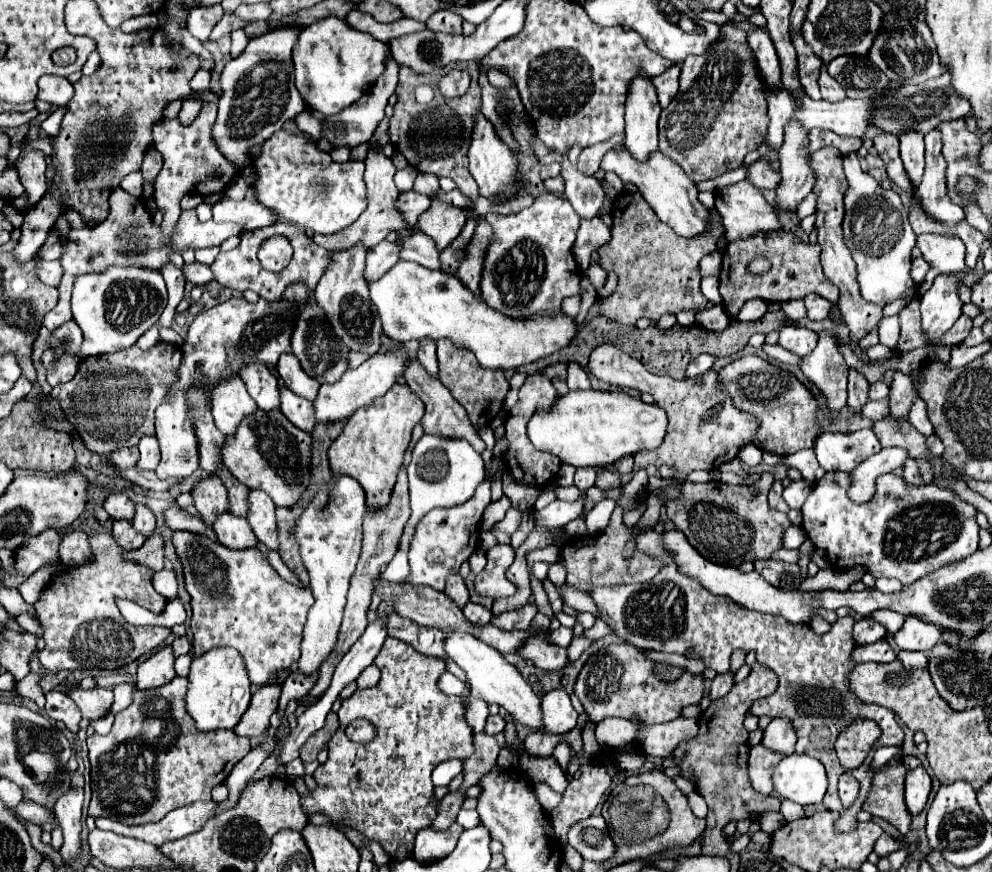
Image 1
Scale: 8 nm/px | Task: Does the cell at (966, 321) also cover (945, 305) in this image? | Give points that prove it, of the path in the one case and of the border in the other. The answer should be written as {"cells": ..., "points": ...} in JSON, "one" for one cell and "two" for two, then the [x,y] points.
{"cells":"two","points":[[930,342],[938,342],[939,339],[941,339],[943,335],[946,334],[946,332],[950,330],[950,328],[952,328],[952,326],[963,315]]}

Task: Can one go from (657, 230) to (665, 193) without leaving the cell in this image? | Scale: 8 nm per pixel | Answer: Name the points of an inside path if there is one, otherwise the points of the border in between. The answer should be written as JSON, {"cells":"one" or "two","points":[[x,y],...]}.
{"cells":"two","points":[[638,191],[640,191],[644,200],[652,207],[652,210],[656,212],[656,216],[662,222],[668,224],[676,234],[684,238],[696,238]]}

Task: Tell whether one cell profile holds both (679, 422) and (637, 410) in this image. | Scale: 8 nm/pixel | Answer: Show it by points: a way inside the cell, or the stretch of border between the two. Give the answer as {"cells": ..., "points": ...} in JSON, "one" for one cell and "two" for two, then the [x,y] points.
{"cells":"two","points":[[634,457],[642,450],[650,451],[659,448],[666,437],[669,422],[668,415],[663,408],[660,408],[655,403]]}

